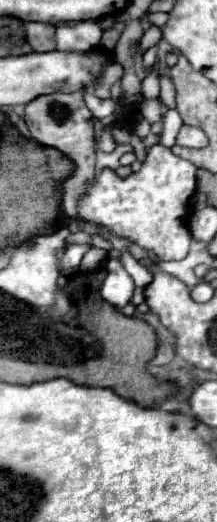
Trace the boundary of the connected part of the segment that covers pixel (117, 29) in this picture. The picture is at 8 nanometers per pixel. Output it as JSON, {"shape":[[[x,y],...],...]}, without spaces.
{"shape":[[[116,22],[114,28],[106,30],[104,36],[102,36],[102,48],[104,48],[104,50],[114,50],[114,46],[116,46],[122,30],[124,30],[124,24],[122,24],[122,22]]]}

